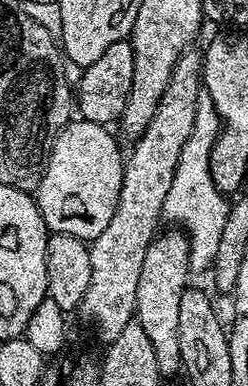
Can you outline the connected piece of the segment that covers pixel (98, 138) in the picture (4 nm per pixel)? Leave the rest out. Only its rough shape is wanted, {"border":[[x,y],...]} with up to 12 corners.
{"border":[[78,118],[35,192],[50,232],[107,229],[125,172],[118,136]]}

